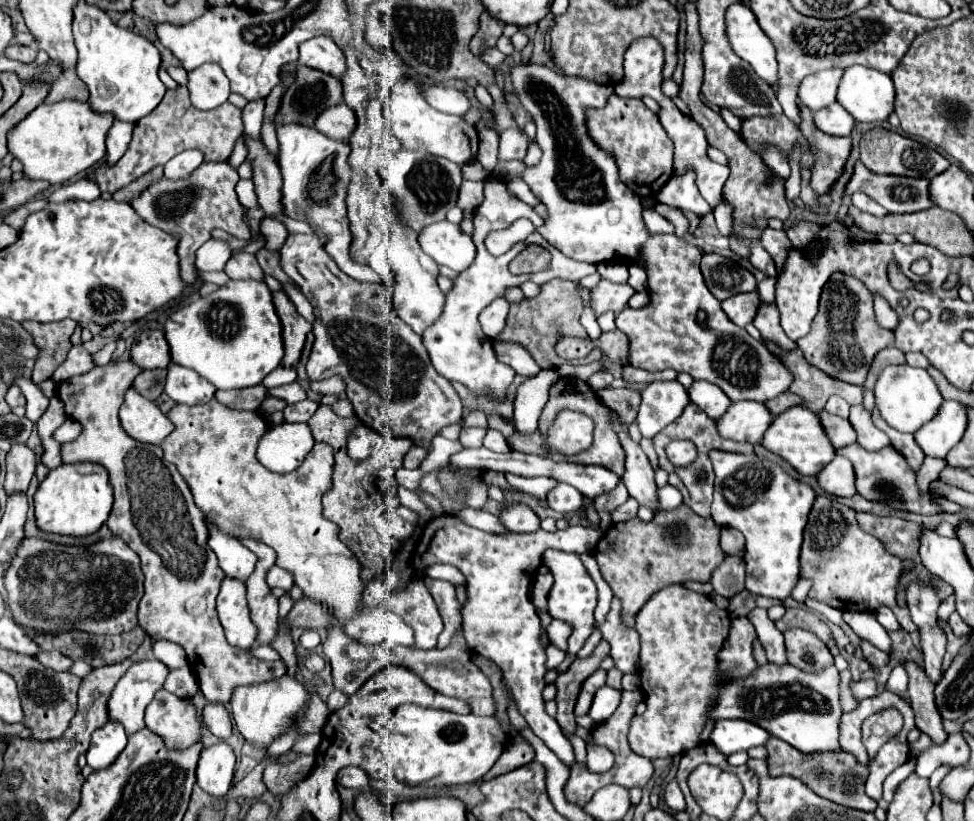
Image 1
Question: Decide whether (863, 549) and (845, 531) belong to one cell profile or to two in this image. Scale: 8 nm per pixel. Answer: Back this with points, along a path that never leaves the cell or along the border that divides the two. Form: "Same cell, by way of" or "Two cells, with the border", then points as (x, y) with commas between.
Same cell, by way of (850, 545)

